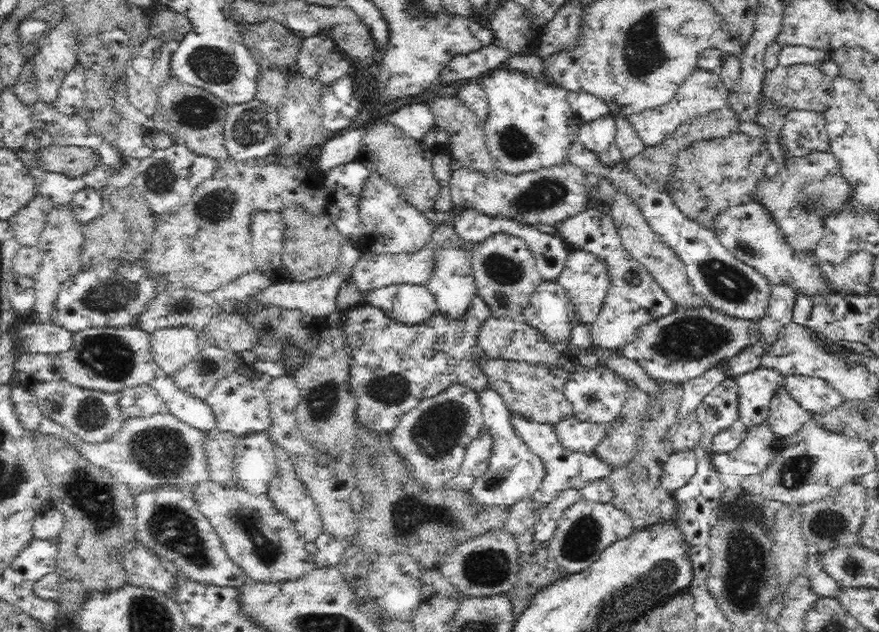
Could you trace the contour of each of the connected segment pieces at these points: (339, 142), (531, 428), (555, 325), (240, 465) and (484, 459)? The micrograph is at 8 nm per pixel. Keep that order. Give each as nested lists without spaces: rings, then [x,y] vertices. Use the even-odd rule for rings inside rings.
[[[351,128],[339,133],[322,146],[318,167],[321,172],[330,172],[338,166],[356,160],[357,146],[361,142],[365,128]]]
[[[511,412],[510,425],[512,425],[514,433],[520,436],[522,441],[531,446],[530,448],[532,448],[532,451],[538,453],[538,455],[542,457],[544,465],[546,465],[546,471],[548,471],[548,474],[544,476],[544,480],[541,482],[541,487],[536,490],[530,498],[533,505],[541,504],[545,506],[548,502],[552,502],[552,500],[554,500],[556,492],[560,492],[560,490],[565,491],[572,487],[576,487],[578,490],[581,490],[591,480],[606,478],[610,476],[612,472],[612,464],[607,464],[606,461],[600,458],[600,456],[593,454],[587,455],[580,452],[574,452],[572,450],[568,451],[560,447],[560,445],[558,445],[558,438],[554,435],[553,426],[551,424],[535,422],[533,418],[522,413]]]
[[[546,279],[537,286],[529,303],[523,308],[521,317],[530,325],[542,329],[548,338],[555,339],[555,341],[559,339],[570,342],[572,329],[581,325],[574,305],[567,299],[566,291],[557,279]]]
[[[267,432],[238,440],[235,446],[234,471],[240,488],[247,493],[267,495],[269,483],[275,477],[274,443]]]
[[[484,427],[480,436],[466,447],[462,466],[458,474],[450,480],[448,487],[470,492],[474,481],[487,472],[496,447],[495,432],[492,428]]]

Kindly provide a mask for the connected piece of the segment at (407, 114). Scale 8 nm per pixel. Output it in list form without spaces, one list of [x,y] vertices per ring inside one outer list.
[[[410,103],[384,118],[384,122],[404,129],[412,138],[422,139],[434,123],[429,104]]]

